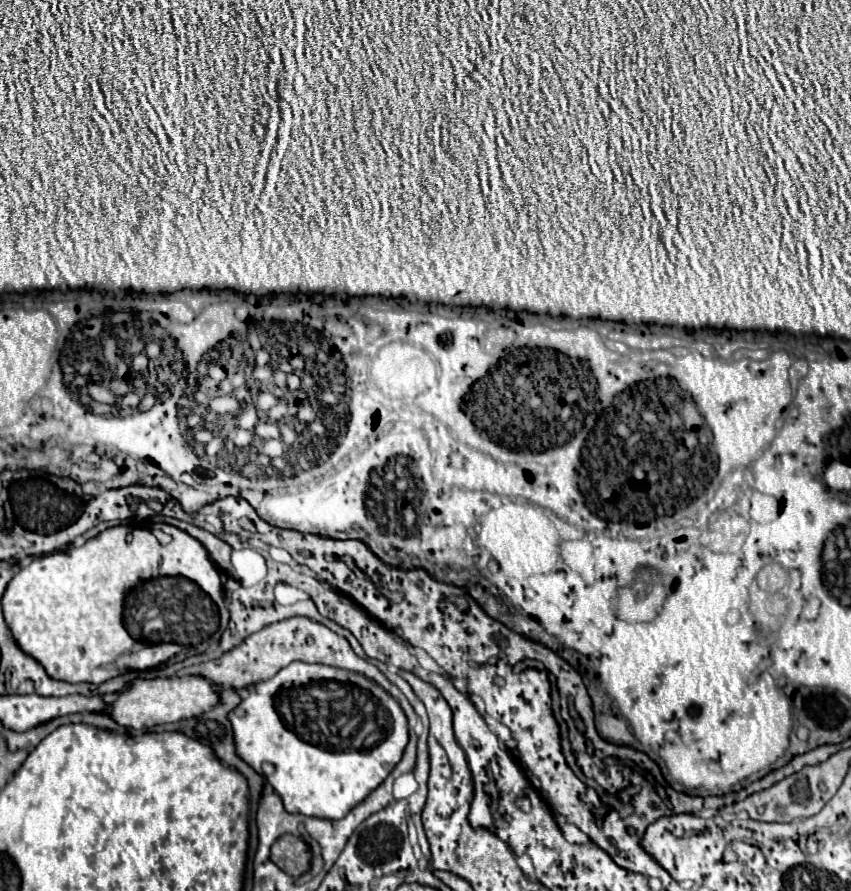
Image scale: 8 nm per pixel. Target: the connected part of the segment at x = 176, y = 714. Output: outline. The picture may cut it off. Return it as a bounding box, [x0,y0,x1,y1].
[110,675,220,729]

